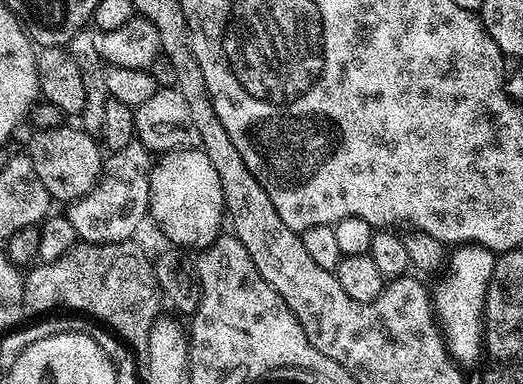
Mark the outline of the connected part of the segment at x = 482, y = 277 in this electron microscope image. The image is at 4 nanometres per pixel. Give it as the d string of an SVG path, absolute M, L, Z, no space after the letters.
M464 244L456 247L449 256L447 278L440 284L439 289L434 289L433 303L437 318L444 335L450 341L450 351L460 357L475 356L478 352L480 355L481 345L485 340L483 307L487 297L487 287L493 278L496 259L496 253L480 244Z

